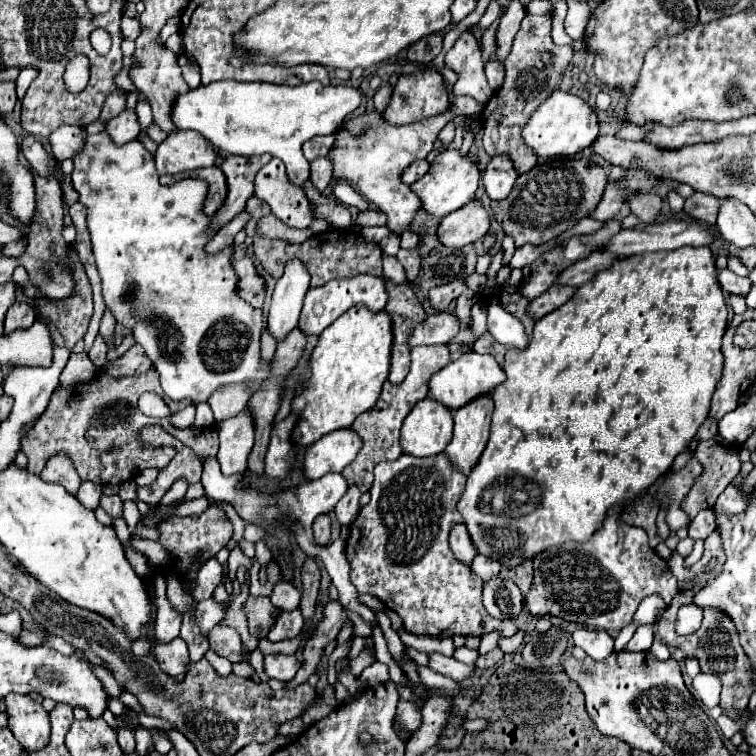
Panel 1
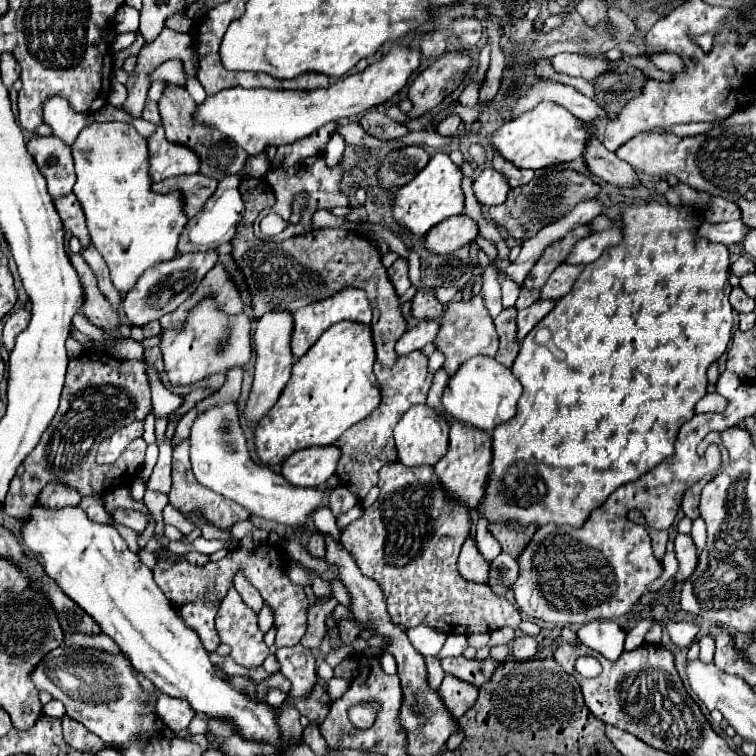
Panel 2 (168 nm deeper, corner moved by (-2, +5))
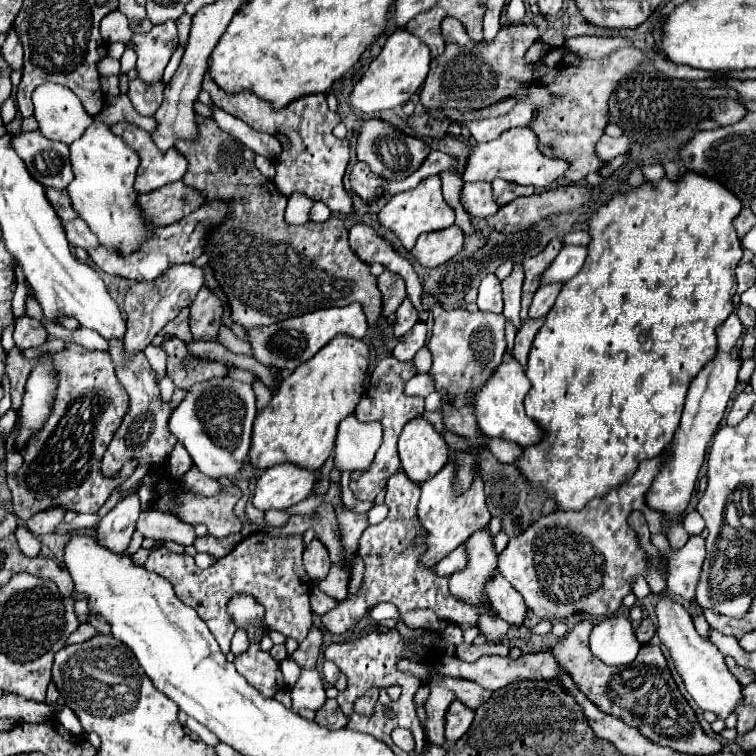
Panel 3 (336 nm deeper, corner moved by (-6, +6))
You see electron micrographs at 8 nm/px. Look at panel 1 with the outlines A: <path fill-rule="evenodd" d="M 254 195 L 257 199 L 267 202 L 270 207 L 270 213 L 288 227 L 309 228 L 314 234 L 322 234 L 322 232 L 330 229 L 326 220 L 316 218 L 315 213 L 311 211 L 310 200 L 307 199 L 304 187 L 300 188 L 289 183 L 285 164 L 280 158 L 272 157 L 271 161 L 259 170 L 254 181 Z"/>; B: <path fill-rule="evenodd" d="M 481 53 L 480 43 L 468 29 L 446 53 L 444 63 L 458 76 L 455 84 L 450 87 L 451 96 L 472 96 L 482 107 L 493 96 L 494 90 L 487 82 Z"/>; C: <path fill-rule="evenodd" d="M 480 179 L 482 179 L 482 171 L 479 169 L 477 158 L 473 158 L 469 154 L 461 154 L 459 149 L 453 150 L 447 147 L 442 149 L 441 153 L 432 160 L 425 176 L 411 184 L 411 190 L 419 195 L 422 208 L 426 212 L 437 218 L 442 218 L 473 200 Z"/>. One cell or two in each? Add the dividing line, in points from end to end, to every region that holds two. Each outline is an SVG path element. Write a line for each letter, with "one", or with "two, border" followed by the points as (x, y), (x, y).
A: one
B: one
C: one

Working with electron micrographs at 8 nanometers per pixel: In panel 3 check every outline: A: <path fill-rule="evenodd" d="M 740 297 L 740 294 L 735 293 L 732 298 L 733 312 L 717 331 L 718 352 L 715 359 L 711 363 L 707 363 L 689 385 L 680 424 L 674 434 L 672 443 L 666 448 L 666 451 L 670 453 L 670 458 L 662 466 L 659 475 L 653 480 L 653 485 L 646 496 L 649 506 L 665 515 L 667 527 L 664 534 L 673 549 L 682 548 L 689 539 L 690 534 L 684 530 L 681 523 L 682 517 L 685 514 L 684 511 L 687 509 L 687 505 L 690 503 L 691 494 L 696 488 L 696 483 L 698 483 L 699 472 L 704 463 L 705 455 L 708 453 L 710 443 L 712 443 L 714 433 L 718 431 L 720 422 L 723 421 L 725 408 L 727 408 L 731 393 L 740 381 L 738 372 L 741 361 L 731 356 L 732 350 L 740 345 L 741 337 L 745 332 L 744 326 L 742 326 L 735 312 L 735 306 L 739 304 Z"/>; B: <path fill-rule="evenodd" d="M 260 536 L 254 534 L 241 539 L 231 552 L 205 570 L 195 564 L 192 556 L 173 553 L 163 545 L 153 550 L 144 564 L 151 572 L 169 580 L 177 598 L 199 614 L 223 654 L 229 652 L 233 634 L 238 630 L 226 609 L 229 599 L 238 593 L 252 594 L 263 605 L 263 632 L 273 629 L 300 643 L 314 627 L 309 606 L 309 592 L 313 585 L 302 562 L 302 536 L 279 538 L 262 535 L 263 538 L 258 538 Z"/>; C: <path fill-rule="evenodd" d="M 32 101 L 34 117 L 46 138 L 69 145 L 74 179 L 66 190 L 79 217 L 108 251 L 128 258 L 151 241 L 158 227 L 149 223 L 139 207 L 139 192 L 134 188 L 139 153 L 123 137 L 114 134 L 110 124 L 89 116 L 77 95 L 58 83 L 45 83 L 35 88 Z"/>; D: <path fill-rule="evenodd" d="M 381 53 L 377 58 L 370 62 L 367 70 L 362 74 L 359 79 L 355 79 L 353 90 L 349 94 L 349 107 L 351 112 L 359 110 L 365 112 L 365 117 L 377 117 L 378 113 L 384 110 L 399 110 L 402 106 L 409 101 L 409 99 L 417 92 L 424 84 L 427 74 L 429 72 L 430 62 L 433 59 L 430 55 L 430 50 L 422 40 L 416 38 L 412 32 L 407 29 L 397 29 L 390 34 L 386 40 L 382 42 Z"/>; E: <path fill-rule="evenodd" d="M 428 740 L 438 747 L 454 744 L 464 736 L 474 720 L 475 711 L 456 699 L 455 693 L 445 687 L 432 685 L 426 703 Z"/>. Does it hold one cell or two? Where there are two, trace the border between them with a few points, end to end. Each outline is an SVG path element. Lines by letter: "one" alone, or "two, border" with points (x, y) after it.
A: one
B: one
C: two, border (94, 120), (82, 134), (69, 145)
D: one
E: two, border (456, 699), (448, 706), (443, 716), (443, 734), (447, 742)

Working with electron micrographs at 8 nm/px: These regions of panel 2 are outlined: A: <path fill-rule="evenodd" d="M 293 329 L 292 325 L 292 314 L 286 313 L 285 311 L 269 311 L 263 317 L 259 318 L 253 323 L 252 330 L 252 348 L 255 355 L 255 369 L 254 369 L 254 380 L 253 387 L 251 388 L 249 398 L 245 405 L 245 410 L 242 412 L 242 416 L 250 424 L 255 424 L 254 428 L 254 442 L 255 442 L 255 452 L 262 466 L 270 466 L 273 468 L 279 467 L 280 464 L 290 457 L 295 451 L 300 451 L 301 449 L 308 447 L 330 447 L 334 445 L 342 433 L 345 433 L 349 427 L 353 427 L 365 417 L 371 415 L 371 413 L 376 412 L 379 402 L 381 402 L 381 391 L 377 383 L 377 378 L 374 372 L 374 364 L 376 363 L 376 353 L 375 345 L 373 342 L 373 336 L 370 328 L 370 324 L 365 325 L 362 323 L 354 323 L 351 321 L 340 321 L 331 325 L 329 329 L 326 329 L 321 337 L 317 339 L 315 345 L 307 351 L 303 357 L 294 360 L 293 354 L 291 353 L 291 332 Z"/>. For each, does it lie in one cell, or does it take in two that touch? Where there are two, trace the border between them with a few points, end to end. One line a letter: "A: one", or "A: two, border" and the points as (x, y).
A: two, border (294, 360), (290, 377), (278, 398), (256, 424)

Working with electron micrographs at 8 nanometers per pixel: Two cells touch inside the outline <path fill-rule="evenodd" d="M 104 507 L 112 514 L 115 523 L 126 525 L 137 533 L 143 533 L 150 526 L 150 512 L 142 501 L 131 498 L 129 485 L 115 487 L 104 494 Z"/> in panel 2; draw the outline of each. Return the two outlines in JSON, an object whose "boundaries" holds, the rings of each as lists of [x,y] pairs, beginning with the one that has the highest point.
{"boundaries":[[[[129,485],[115,487],[115,489],[107,491],[107,493],[104,494],[104,507],[109,514],[113,514],[116,509],[131,508],[142,511],[142,513],[150,516],[150,512],[143,500],[134,501],[133,498],[131,498]]],[[[131,508],[116,509],[112,514],[113,522],[120,523],[123,526],[126,525],[126,527],[130,527],[130,529],[137,533],[146,531],[146,528],[150,526],[150,518],[150,516],[142,513],[142,511]]]]}

